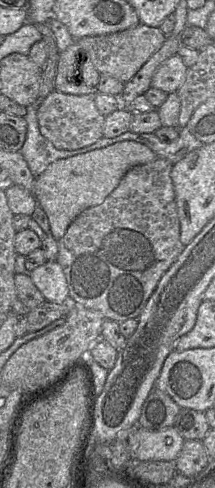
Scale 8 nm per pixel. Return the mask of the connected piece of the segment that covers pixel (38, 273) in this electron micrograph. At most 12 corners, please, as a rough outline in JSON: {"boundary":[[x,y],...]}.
{"boundary":[[46,261],[30,277],[45,300],[70,302],[66,276]]}

